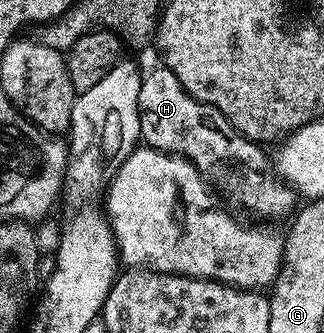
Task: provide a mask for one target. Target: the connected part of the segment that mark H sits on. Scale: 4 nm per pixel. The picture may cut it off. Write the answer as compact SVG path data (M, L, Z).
M163 67L145 72L140 79L138 91L138 111L140 112L140 136L143 144L149 149L157 149L163 153L175 153L177 157L184 157L192 162L202 175L210 176L214 173L220 175L222 185L220 191L236 205L241 205L248 213L253 213L253 218L264 223L276 223L279 217L287 218L297 208L298 197L291 185L285 185L275 172L268 173L264 168L269 168L270 161L264 158L264 153L259 144L236 132L234 126L212 105L194 99L184 90L182 83L172 71Z

